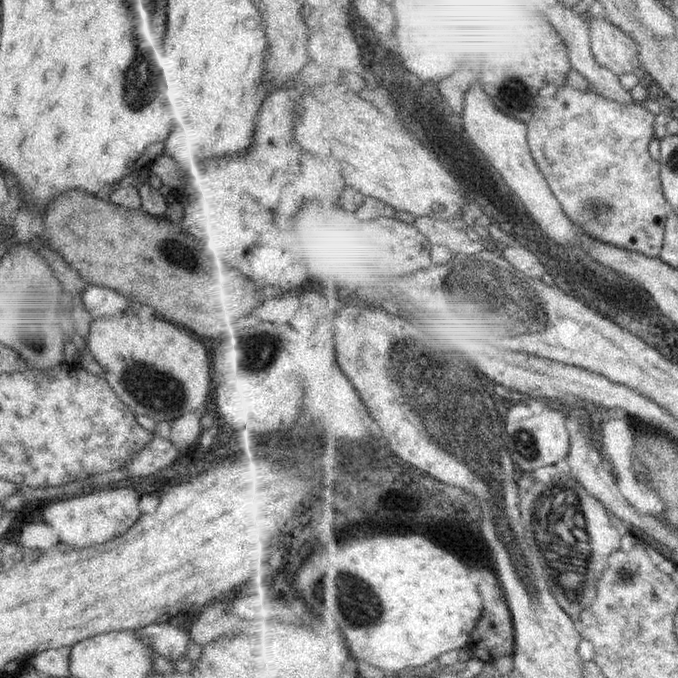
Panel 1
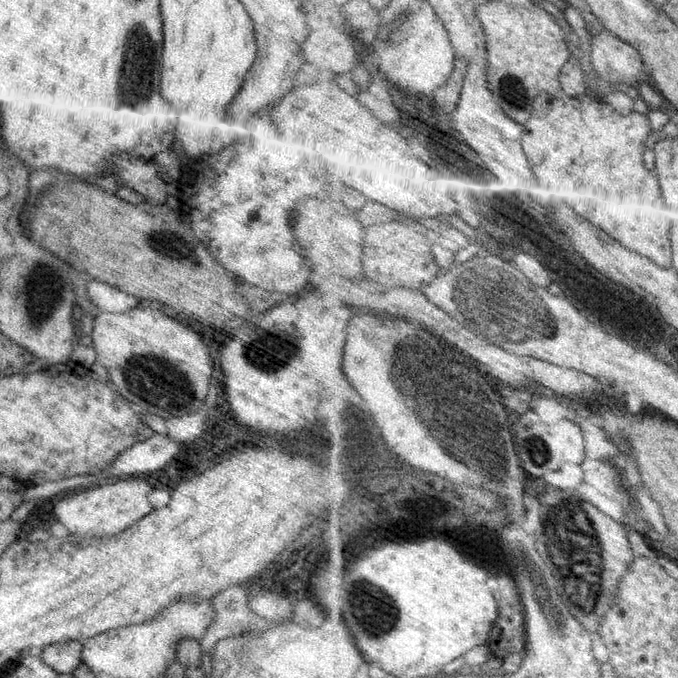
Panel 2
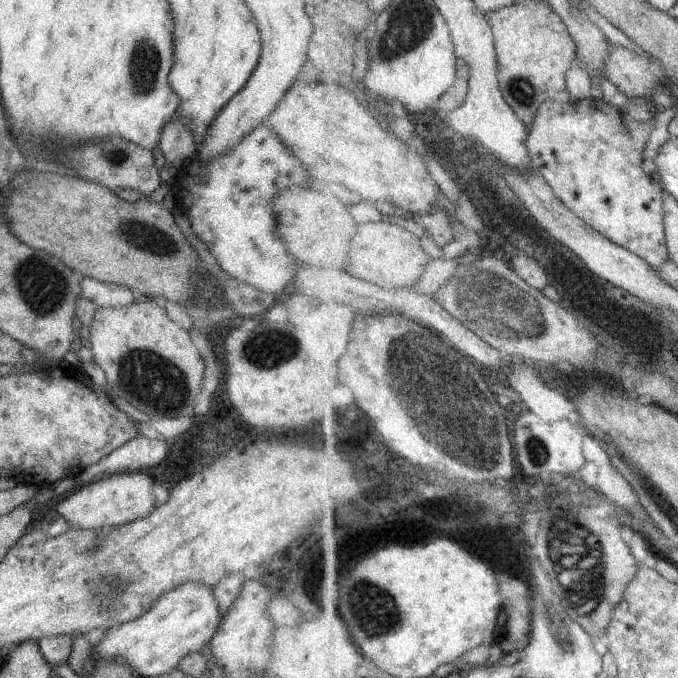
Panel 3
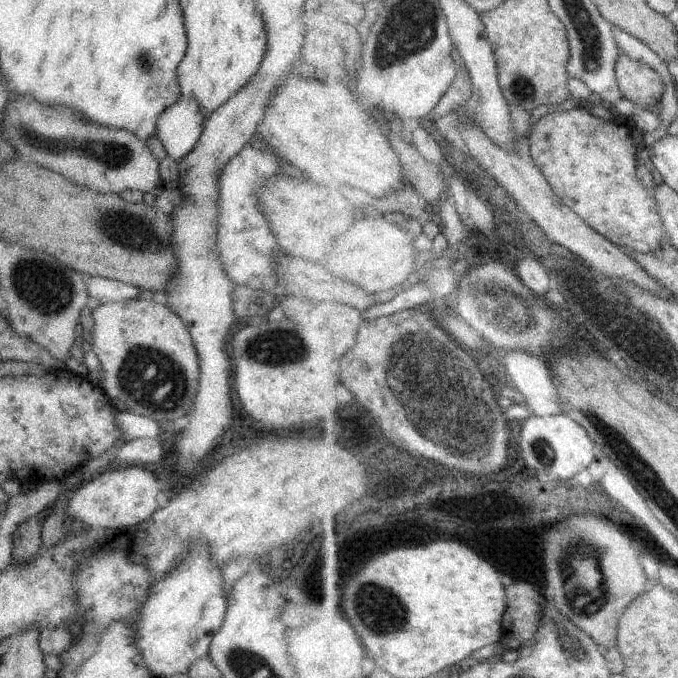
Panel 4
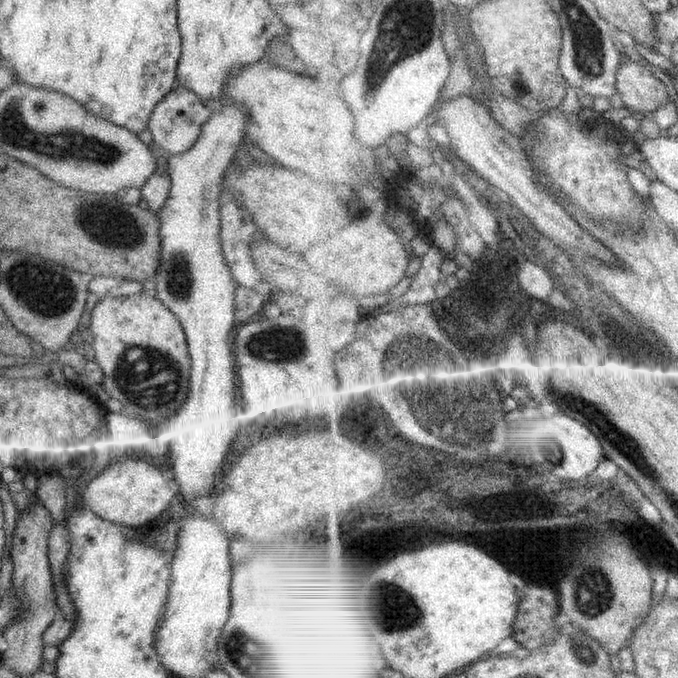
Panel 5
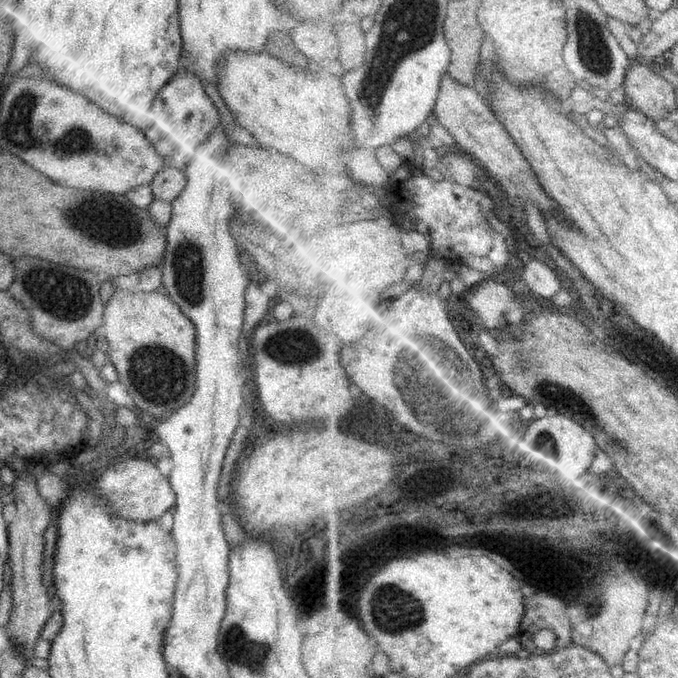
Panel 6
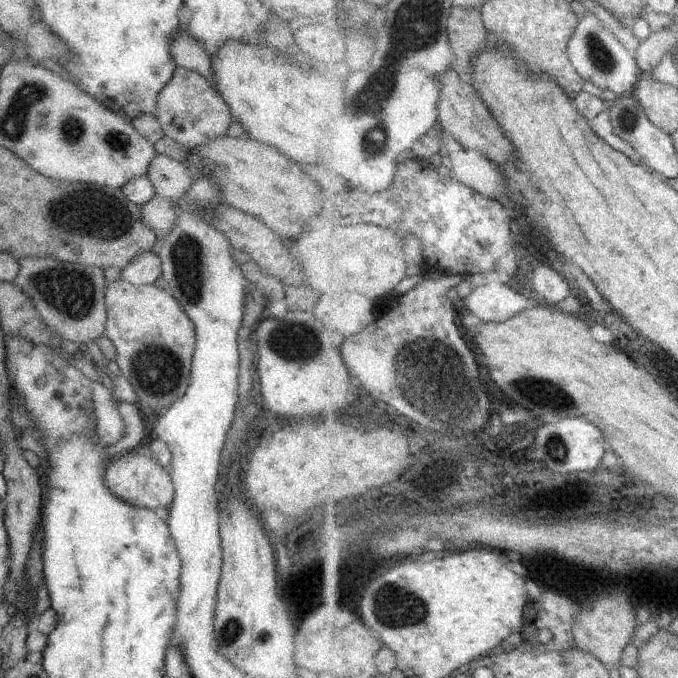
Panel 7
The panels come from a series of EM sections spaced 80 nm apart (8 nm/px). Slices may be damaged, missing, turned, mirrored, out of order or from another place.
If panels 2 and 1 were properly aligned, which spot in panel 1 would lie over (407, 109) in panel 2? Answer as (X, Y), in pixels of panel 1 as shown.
(411, 107)

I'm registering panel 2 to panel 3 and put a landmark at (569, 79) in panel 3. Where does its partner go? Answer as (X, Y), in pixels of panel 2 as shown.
(564, 78)

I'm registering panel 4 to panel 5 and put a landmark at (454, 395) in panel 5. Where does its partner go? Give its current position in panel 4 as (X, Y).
(449, 396)

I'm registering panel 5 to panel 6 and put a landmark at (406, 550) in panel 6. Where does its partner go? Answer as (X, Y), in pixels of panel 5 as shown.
(408, 547)

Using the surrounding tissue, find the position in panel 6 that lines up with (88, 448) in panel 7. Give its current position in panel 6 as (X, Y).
(91, 451)

